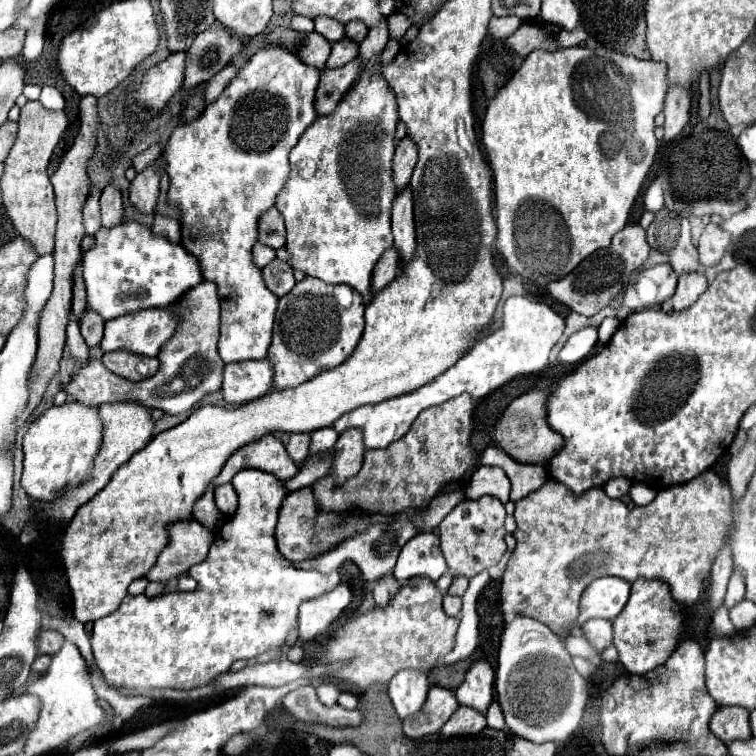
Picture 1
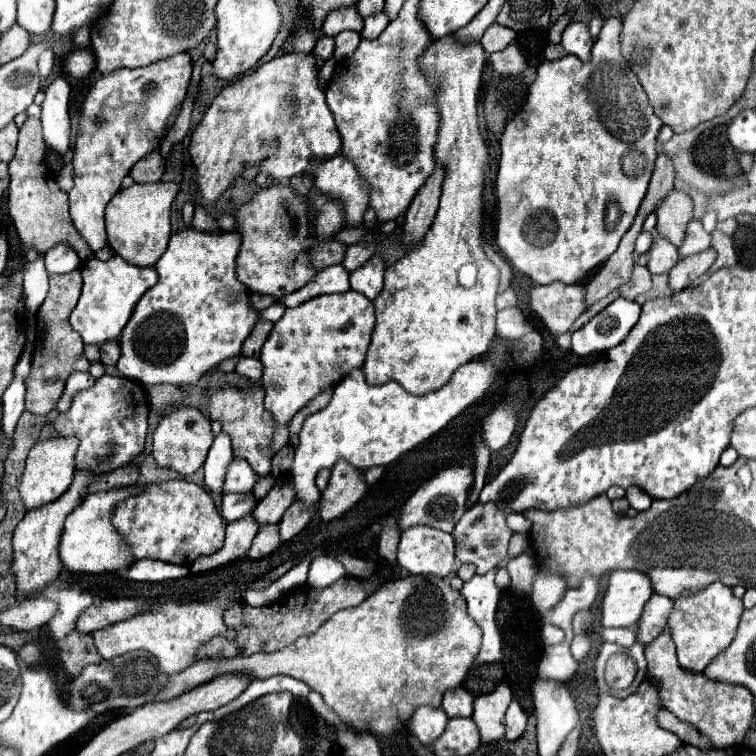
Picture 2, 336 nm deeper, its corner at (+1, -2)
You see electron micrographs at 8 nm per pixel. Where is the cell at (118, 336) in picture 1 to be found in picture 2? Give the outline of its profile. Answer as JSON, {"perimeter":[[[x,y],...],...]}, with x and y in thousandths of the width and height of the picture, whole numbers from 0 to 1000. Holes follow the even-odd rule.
{"perimeter":[[[245,302],[231,307],[218,336],[208,344],[210,373],[197,381],[181,399],[168,431],[160,439],[160,474],[155,489],[160,497],[194,508],[231,508],[245,511],[261,505],[271,492],[284,487],[292,476],[316,471],[319,455],[340,426],[343,413],[329,405],[329,384],[311,368],[311,339],[316,333],[316,307],[266,307]]]}

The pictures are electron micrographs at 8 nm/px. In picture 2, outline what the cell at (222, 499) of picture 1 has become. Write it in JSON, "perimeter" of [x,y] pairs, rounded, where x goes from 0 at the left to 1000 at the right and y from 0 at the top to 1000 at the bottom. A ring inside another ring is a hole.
{"perimeter":[[[295,653],[292,664],[292,680],[300,690],[321,685],[332,672],[337,669],[337,661],[324,653]]]}

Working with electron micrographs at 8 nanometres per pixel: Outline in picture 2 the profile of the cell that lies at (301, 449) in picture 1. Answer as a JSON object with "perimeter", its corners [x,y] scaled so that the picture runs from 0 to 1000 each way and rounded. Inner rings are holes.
{"perimeter":[[[372,632],[358,651],[340,664],[337,669],[337,685],[343,693],[366,693],[372,688],[372,683],[377,680],[377,675],[390,664],[388,659],[388,643],[382,643],[382,638],[377,638],[377,632]]]}

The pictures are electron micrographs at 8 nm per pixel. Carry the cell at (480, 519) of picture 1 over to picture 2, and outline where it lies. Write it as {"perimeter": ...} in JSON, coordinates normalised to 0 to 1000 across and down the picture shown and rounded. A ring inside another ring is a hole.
{"perimeter":[[[631,664],[620,675],[615,675],[612,685],[604,690],[599,701],[599,714],[604,717],[604,741],[610,746],[628,746],[631,759],[642,759],[652,751],[660,751],[660,746],[671,738],[671,720],[676,712],[676,701],[668,690],[665,675],[660,675],[655,667],[636,667]]]}

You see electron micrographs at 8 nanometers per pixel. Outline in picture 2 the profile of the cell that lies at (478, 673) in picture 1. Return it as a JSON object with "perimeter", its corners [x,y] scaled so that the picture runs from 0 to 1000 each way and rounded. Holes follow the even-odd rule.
{"perimeter":[[[660,902],[652,915],[628,921],[623,950],[631,958],[639,981],[655,981],[668,974],[668,939],[676,926],[679,918],[671,902]]]}

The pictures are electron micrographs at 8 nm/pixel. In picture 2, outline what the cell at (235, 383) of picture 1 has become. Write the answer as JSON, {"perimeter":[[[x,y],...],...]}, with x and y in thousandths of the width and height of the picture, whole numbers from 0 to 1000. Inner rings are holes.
{"perimeter":[[[319,471],[316,479],[313,479],[313,484],[311,484],[311,495],[321,497],[327,503],[345,503],[345,492],[348,492],[348,484],[345,484],[343,474]]]}

